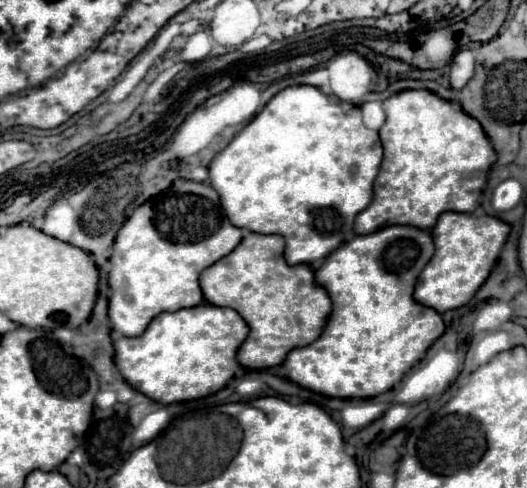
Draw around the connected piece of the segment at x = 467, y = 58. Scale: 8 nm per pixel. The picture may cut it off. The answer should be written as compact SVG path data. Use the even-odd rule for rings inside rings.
M469 49L457 51L455 57L451 59L451 71L449 71L451 87L453 89L463 89L467 85L467 81L473 77L473 69L475 69L473 51L469 51Z

